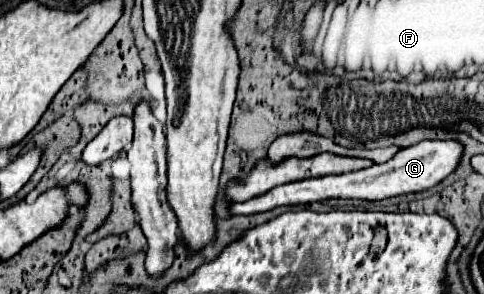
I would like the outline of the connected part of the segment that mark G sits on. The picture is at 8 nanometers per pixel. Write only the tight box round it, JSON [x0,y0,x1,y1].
[231,140,463,214]

